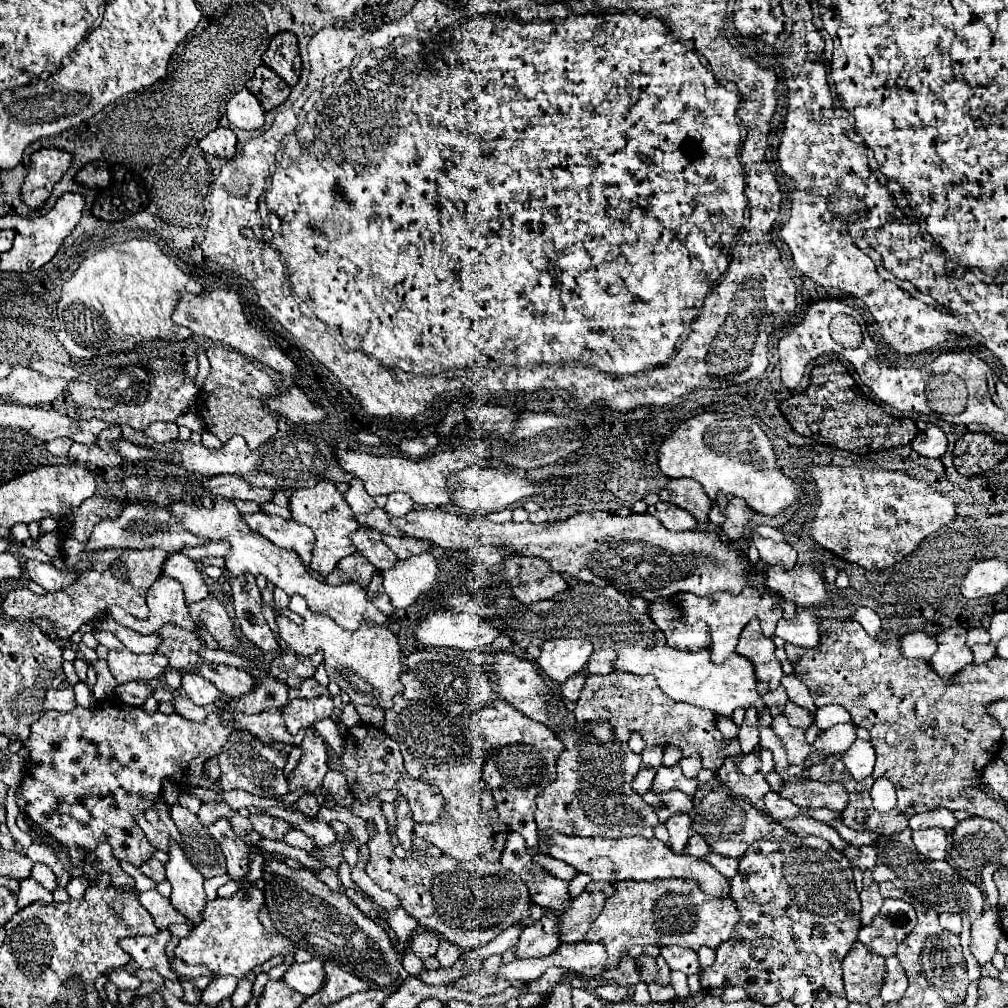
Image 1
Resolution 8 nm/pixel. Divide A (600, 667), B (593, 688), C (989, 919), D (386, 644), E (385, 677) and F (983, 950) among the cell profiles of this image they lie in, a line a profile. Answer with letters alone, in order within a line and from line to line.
A
B
C F
D E

